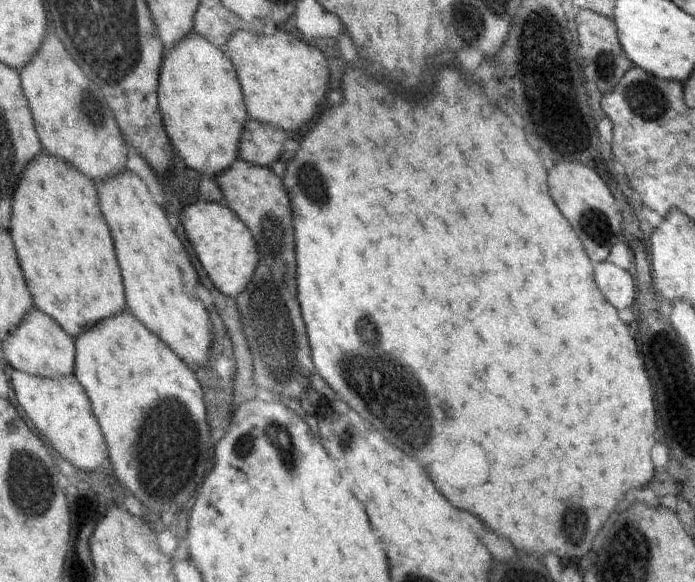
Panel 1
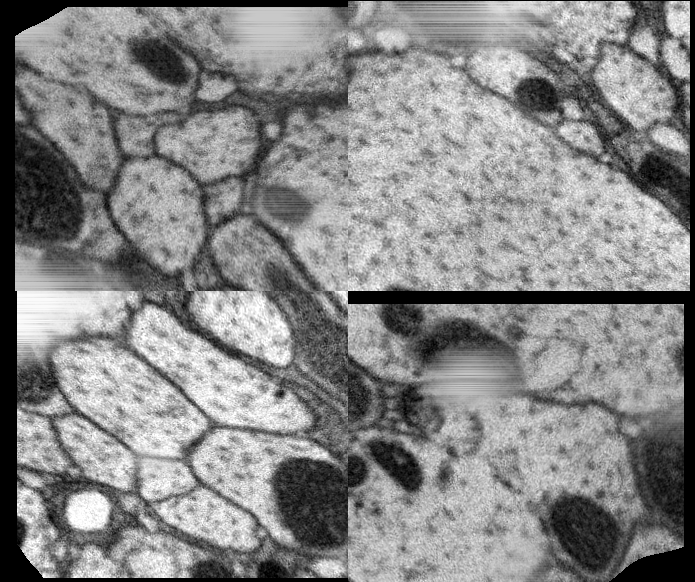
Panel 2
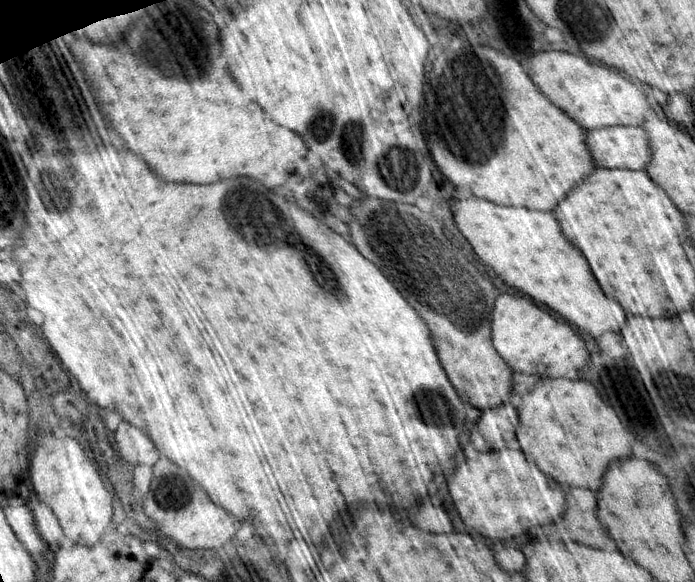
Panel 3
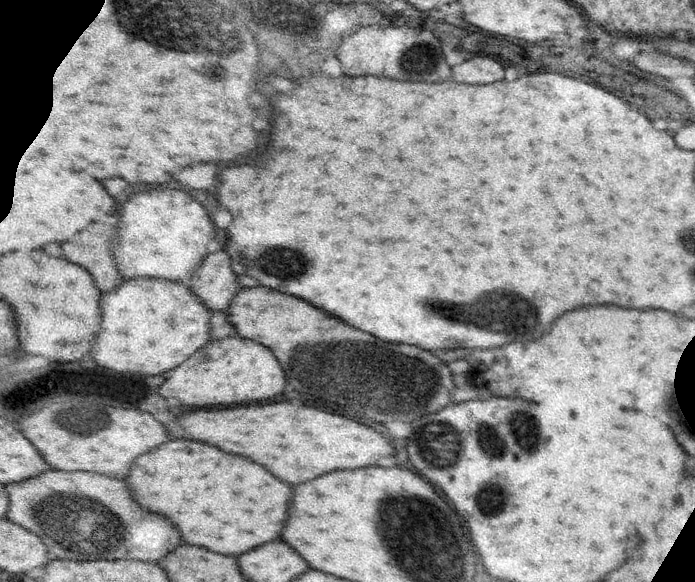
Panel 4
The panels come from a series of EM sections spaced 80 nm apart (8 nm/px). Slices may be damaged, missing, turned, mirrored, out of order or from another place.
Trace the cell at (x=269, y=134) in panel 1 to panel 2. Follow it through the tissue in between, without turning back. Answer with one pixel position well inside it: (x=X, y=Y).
(x=224, y=199)

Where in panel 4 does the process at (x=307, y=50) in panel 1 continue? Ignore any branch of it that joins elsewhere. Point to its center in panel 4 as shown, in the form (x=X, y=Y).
(x=168, y=232)

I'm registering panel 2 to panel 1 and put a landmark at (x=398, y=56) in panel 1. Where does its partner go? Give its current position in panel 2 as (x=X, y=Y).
(x=307, y=69)

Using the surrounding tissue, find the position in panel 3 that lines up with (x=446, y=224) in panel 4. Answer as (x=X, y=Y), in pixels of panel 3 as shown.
(x=258, y=328)

